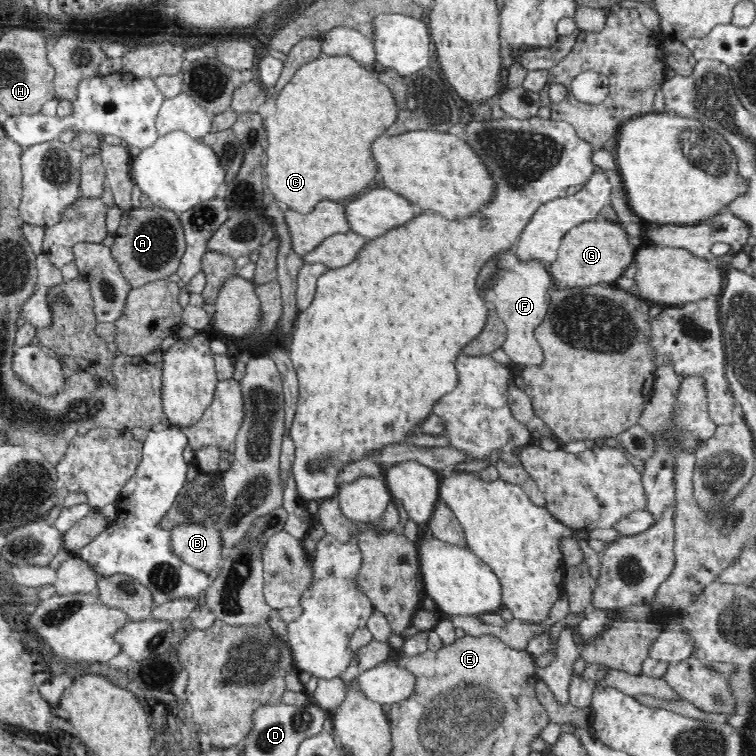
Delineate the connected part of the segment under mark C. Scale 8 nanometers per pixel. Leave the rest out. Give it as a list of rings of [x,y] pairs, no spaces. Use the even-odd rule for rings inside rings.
[[[320,56],[312,58],[293,72],[293,77],[276,98],[274,116],[263,120],[268,134],[265,185],[280,202],[292,210],[309,212],[319,199],[344,203],[365,188],[379,185],[376,163],[369,154],[369,144],[380,135],[391,132],[398,118],[398,106],[393,94],[377,77],[376,70],[360,65],[350,56]]]

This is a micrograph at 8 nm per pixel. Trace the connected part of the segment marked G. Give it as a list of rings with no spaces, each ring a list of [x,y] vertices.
[[[598,214],[565,232],[557,247],[557,257],[546,269],[554,282],[566,287],[611,285],[623,273],[624,267],[628,266],[636,249],[619,224]]]

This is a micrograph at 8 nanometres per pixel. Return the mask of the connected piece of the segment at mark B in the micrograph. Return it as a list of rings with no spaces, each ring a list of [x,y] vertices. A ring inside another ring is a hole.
[[[184,523],[169,530],[171,545],[182,561],[209,576],[218,576],[226,556],[221,534],[208,523]]]

